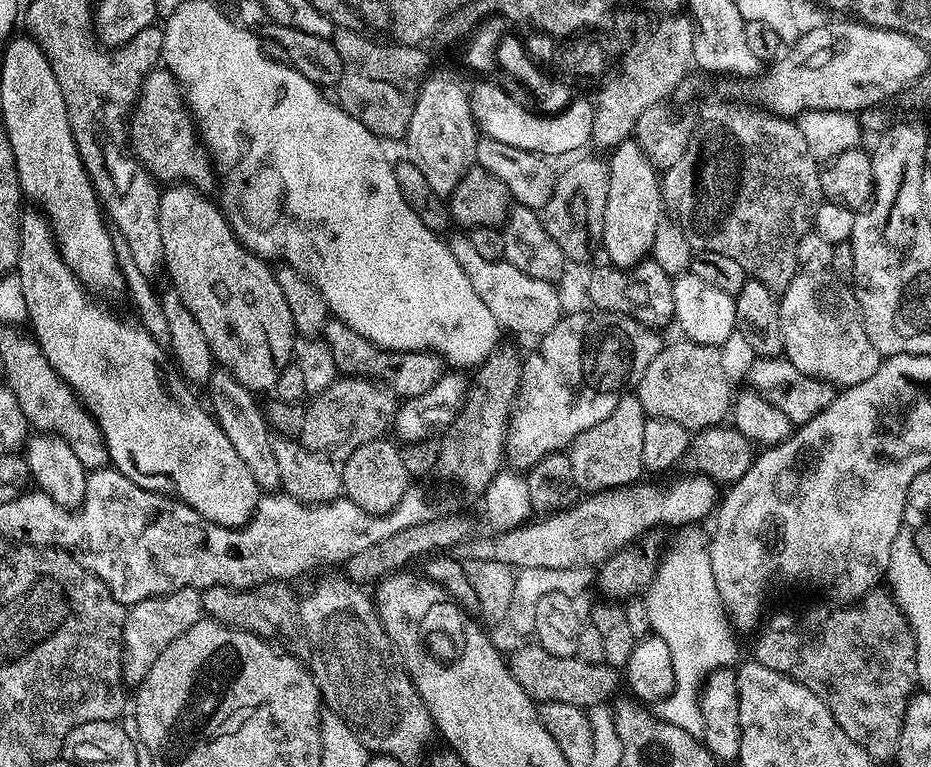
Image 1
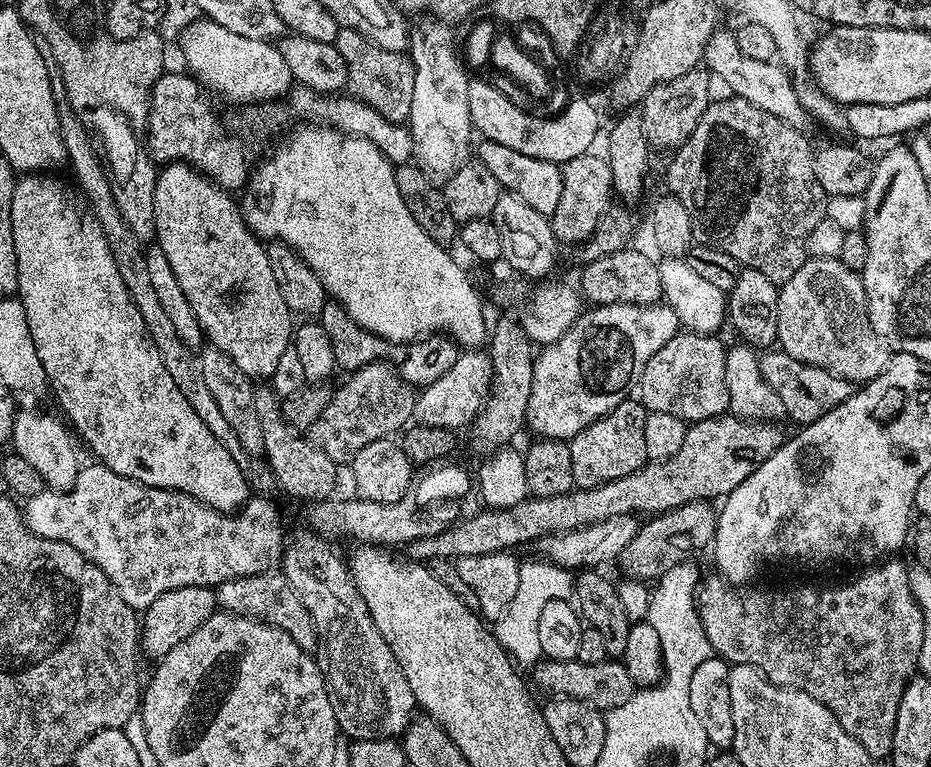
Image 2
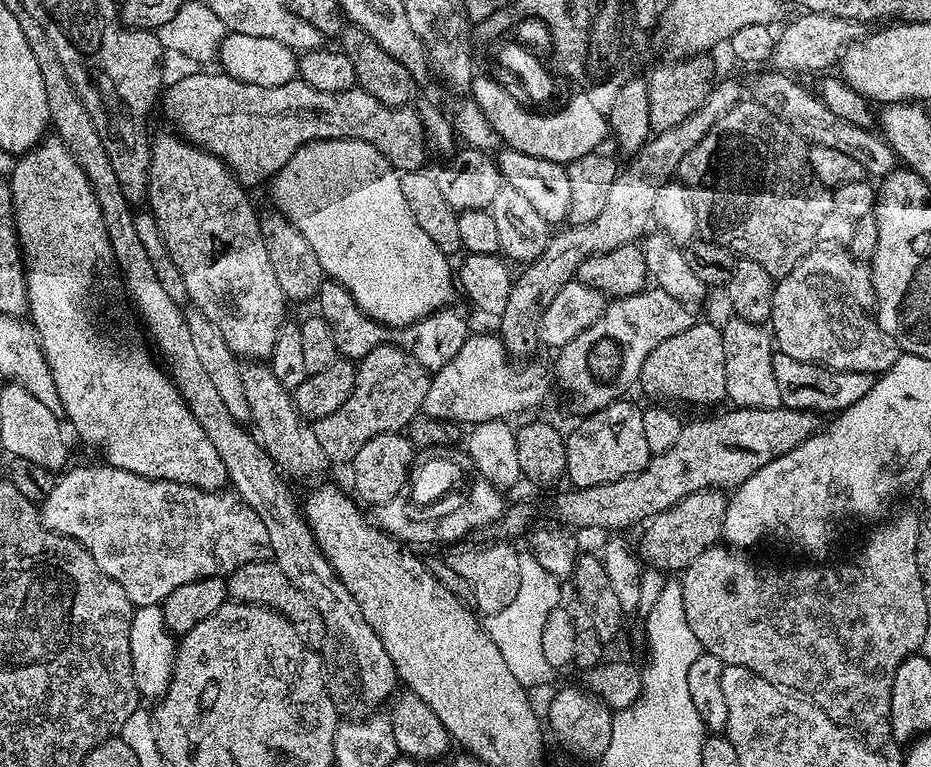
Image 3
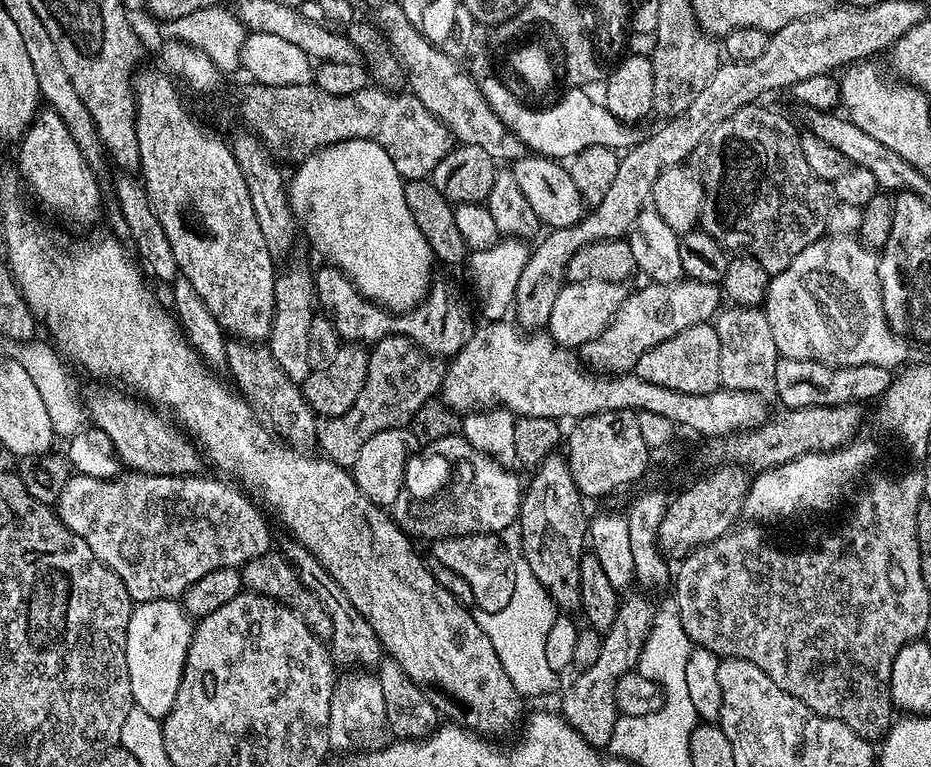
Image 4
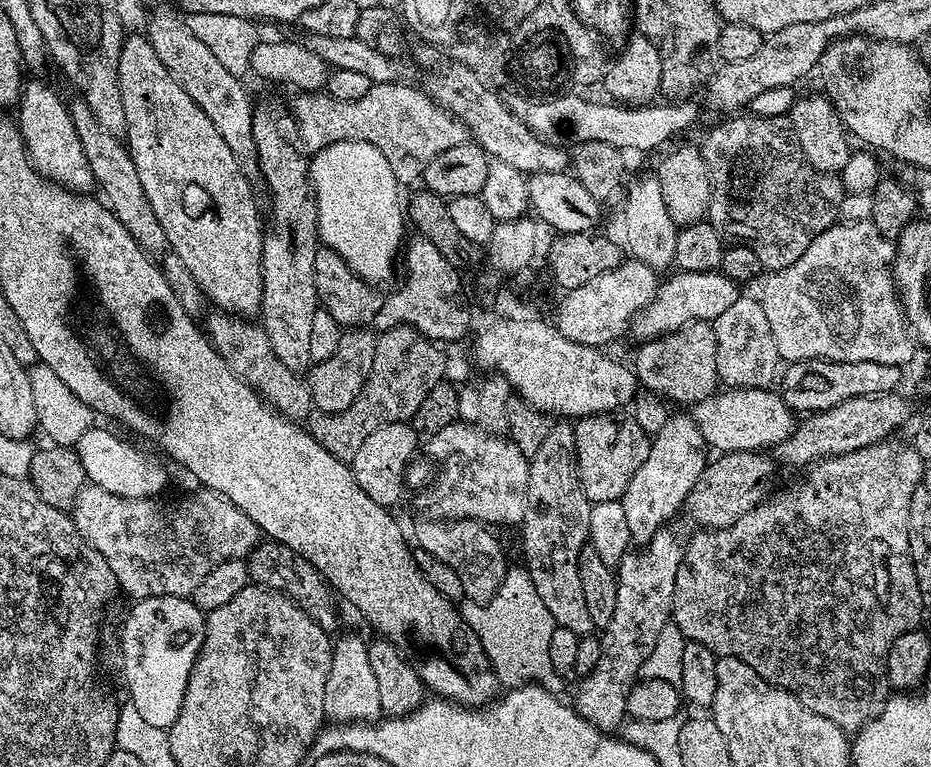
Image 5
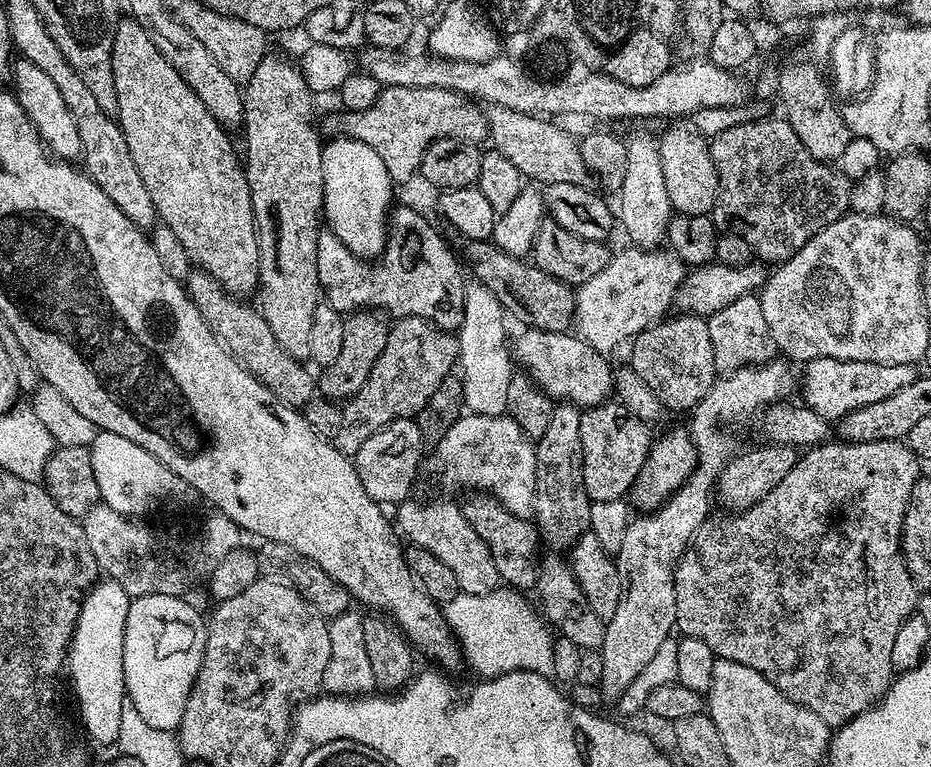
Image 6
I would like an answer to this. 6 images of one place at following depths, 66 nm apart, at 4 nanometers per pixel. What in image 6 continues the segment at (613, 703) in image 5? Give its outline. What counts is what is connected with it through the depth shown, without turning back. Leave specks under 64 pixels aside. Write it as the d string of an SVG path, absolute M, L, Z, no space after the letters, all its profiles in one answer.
M773 358L765 364L752 364L748 368L739 368L736 372L727 373L726 378L717 379L712 388L691 409L692 426L690 433L697 448L697 464L691 476L676 492L674 492L655 511L645 511L637 515L629 523L626 530L626 538L622 546L614 553L616 569L622 577L620 589L620 601L618 610L614 610L614 618L607 620L604 626L604 641L598 650L602 654L602 674L598 692L601 692L608 700L616 700L627 693L630 682L642 670L646 670L646 662L658 654L658 646L666 642L676 628L676 595L674 594L674 578L676 577L676 563L682 558L685 548L692 543L692 534L702 526L702 522L709 519L714 508L714 485L720 476L721 470L725 468L728 461L732 459L737 451L738 445L732 441L728 432L723 432L724 425L736 426L739 422L752 420L773 402L784 402L789 399L792 391L798 388L798 372L792 368L793 365L784 358Z

